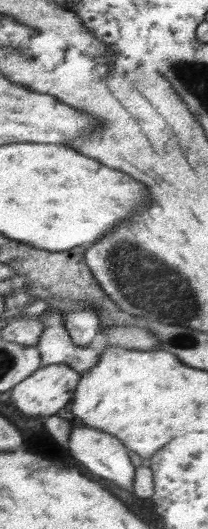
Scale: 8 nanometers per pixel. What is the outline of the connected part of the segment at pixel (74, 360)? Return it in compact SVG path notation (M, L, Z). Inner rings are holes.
M37 297L29 301L27 307L21 312L46 325L44 334L34 345L34 348L40 351L40 366L64 363L79 373L92 370L98 364L101 352L89 345L76 346L64 326L64 316L52 313L51 309L52 306L48 306L46 300Z

